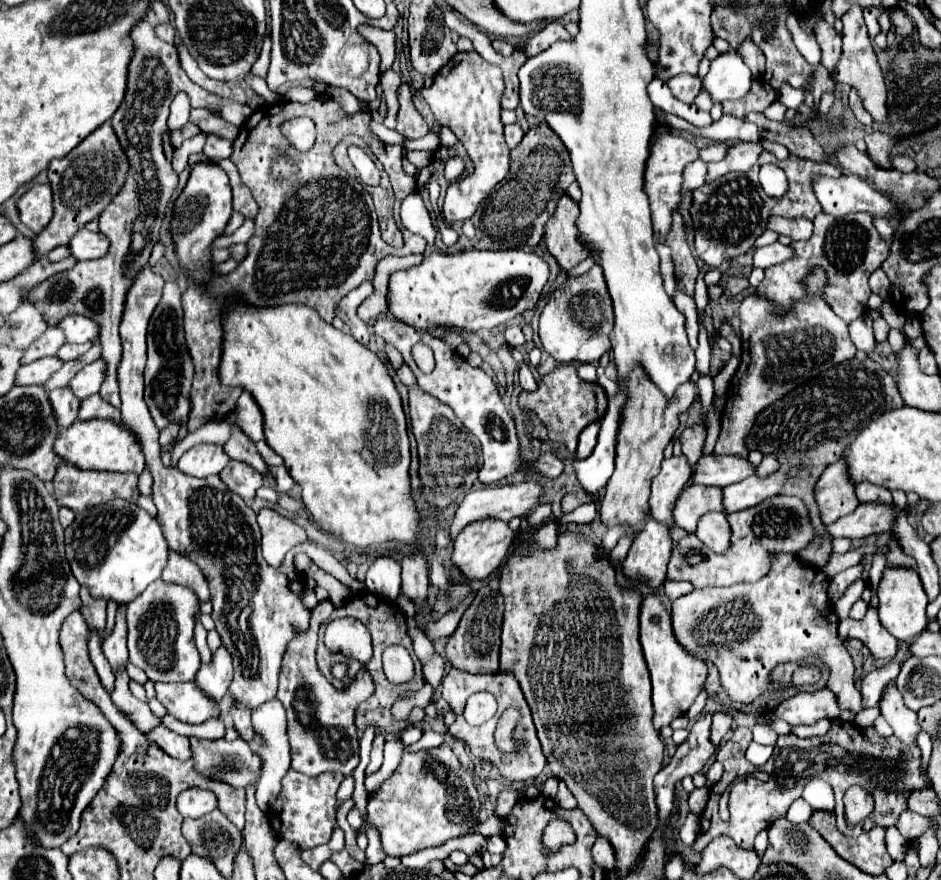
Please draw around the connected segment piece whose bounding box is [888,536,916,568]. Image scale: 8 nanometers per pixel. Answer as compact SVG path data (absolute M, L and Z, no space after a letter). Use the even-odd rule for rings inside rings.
M890 536L888 540L888 566L904 566L904 568L916 568L916 560L908 554L904 554L904 550L900 548L898 540L894 536Z

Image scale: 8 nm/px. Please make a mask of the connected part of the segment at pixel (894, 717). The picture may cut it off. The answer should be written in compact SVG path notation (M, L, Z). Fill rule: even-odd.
M890 684L880 702L878 702L880 714L886 718L886 722L892 726L894 734L902 740L902 742L916 742L916 734L920 730L920 724L916 720L916 712L908 710L902 702L902 694Z

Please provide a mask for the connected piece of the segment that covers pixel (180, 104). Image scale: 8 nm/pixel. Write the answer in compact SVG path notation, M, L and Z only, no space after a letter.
M178 92L176 98L172 100L170 106L170 118L168 118L168 128L178 130L188 122L188 112L190 112L190 98L186 92Z

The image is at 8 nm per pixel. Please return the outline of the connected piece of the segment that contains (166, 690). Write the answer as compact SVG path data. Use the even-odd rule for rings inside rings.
M196 680L176 684L160 682L156 684L156 698L164 704L168 714L186 724L202 724L220 716L218 702L204 694Z

